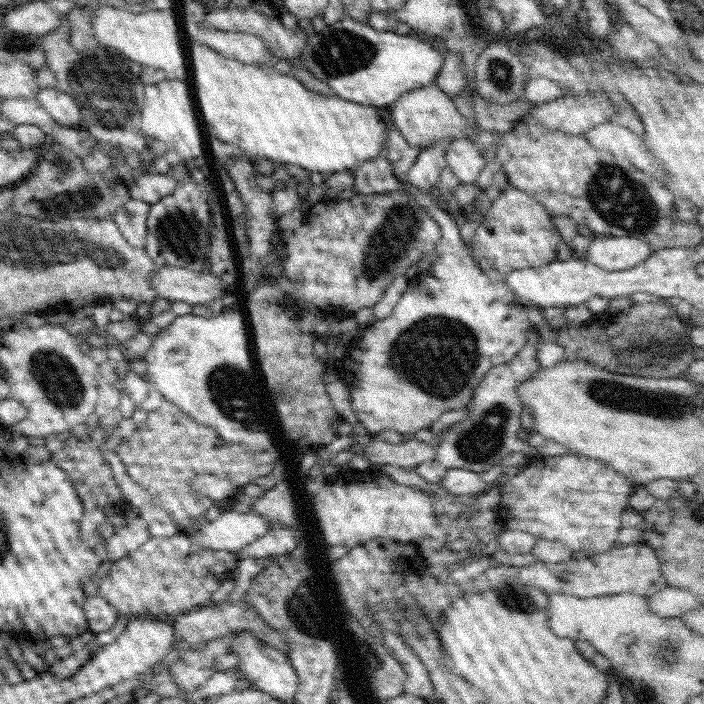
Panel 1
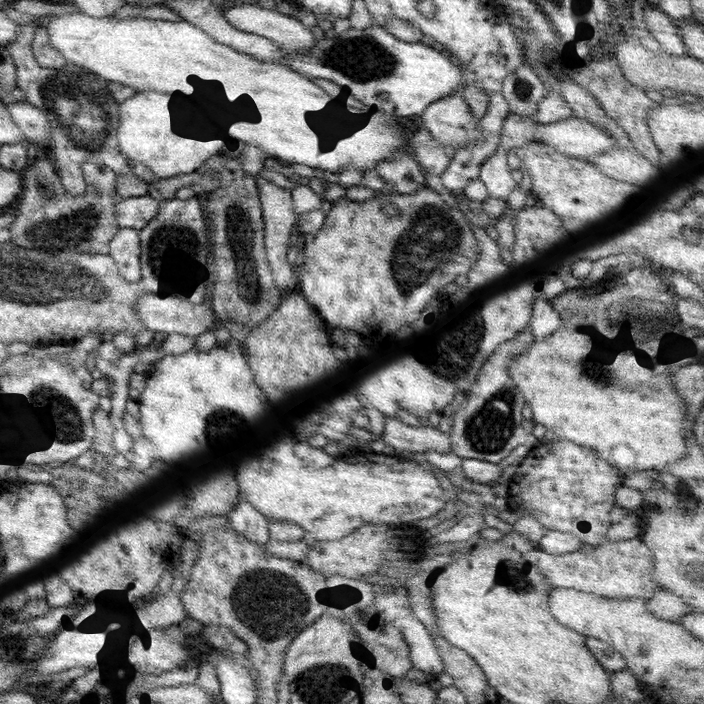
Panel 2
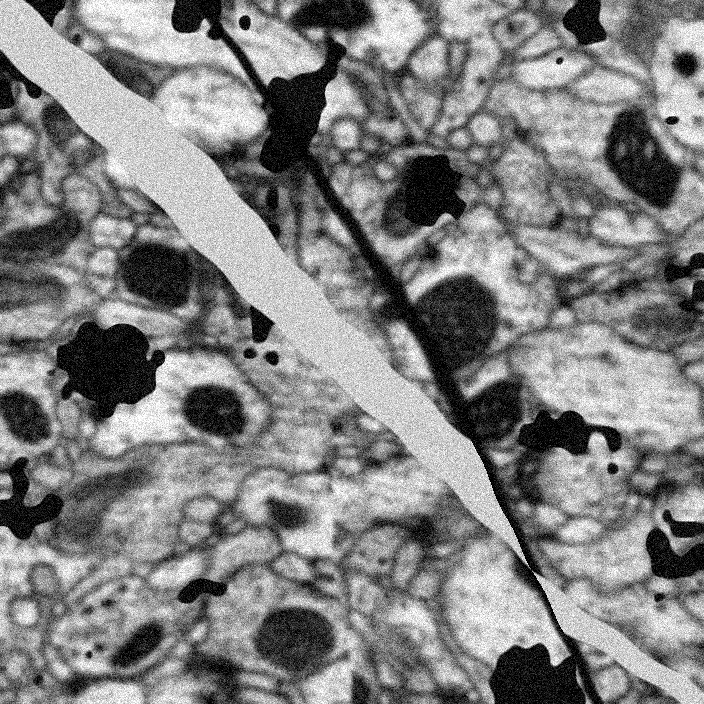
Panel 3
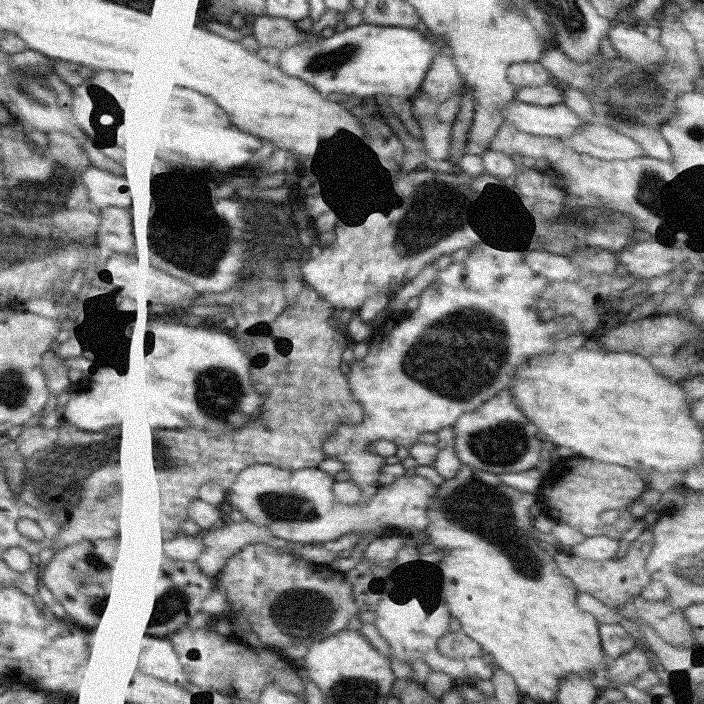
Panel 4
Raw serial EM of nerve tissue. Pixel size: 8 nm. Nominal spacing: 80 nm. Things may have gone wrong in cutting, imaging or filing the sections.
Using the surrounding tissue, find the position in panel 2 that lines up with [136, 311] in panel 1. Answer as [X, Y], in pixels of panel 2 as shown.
[131, 347]

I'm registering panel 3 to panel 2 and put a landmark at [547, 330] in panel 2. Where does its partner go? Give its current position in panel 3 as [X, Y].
[562, 327]

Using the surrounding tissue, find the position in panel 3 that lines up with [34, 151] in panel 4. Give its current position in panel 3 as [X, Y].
[50, 197]

